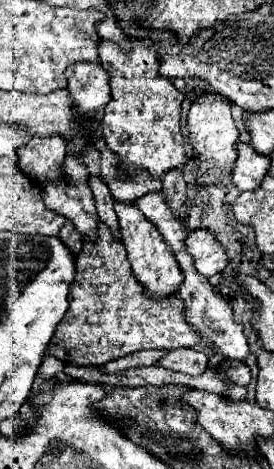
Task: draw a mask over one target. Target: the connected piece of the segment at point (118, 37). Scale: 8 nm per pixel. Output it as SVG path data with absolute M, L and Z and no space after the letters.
M108 16L108 18L100 20L100 22L96 24L96 32L98 32L98 36L100 36L100 38L110 38L112 42L122 44L122 48L130 48L128 44L124 44L126 34L118 28L118 24L116 24L116 20L114 20L112 16Z

